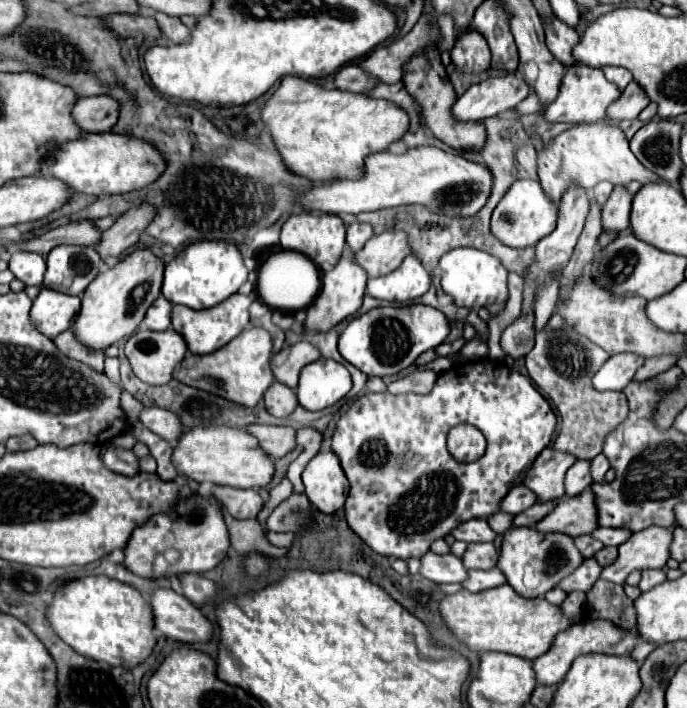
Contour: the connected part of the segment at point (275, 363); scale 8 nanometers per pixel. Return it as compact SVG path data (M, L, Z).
M297 342L293 346L283 348L279 354L275 354L271 358L271 368L273 368L275 380L289 388L297 388L299 370L303 366L315 362L317 358L321 358L321 352L317 346L313 346L309 342Z

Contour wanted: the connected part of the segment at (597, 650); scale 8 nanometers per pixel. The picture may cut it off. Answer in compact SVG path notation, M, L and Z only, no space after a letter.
M587 620L575 626L569 626L567 630L559 632L551 644L551 648L539 656L537 660L533 660L533 670L535 670L535 678L537 678L537 686L555 686L559 684L567 670L571 668L571 662L581 656L581 654L613 654L613 656L625 656L633 650L637 642L637 636L631 632L623 632L619 628L615 628L613 624L609 624L607 620Z

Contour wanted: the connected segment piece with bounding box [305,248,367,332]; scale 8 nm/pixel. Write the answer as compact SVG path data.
M345 250L341 260L323 276L323 286L319 296L315 298L315 302L307 308L307 318L305 318L305 328L309 330L329 330L335 324L339 324L341 320L345 320L347 316L355 314L361 308L363 302L363 294L365 294L365 284L367 284L367 272L357 264L355 260L355 252L353 250Z

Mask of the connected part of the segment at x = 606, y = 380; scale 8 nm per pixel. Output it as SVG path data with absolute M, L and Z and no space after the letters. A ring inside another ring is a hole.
M615 354L595 372L593 386L597 390L623 390L643 362L645 358L637 354Z

